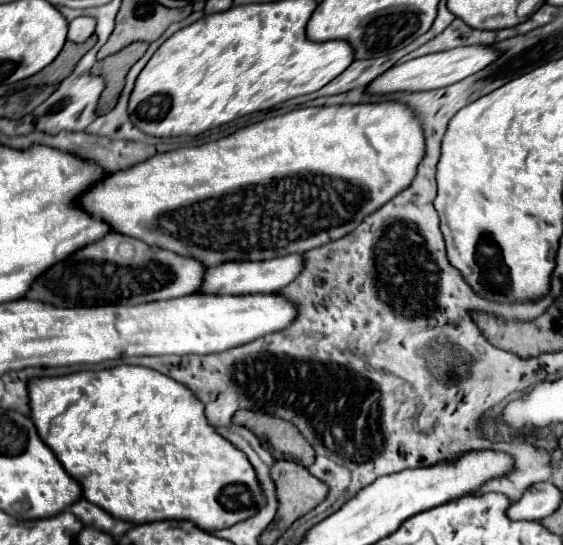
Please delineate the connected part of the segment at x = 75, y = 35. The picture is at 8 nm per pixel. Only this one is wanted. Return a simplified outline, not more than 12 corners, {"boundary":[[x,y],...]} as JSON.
{"boundary":[[78,17],[68,39],[84,43],[96,29],[94,17]]}

